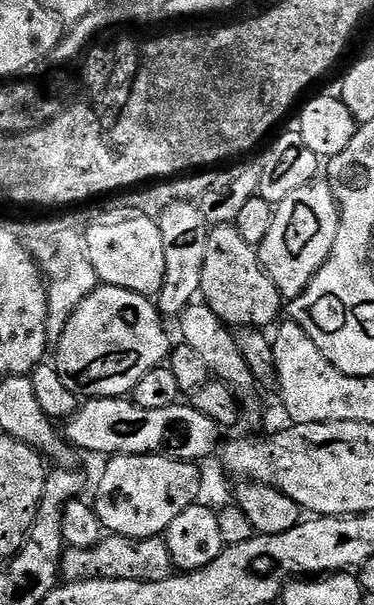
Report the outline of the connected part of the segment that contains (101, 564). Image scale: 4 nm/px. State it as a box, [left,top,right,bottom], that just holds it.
[62,535,175,583]

